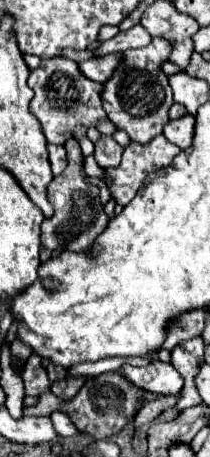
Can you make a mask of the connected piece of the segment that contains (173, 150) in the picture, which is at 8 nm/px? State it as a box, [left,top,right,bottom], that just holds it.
[107,135,181,205]

